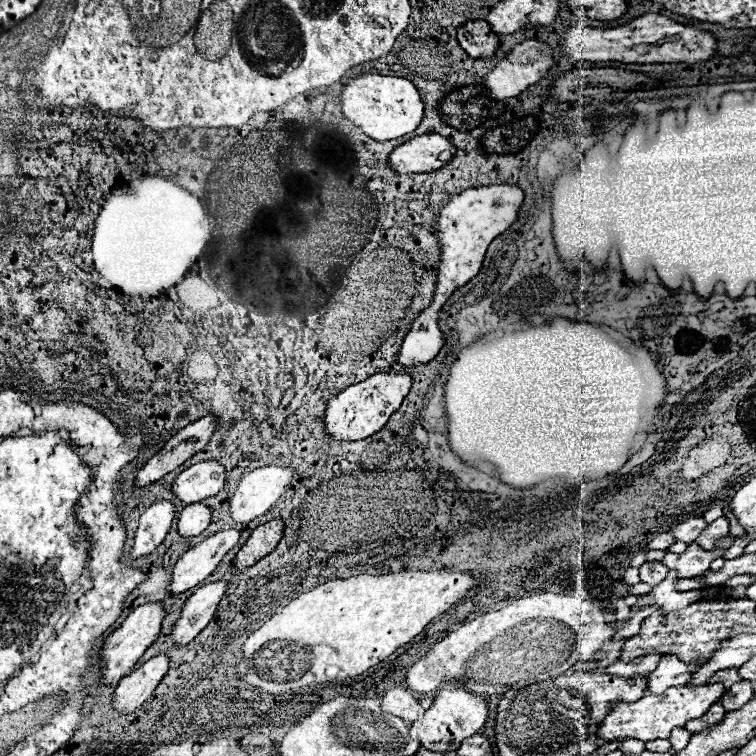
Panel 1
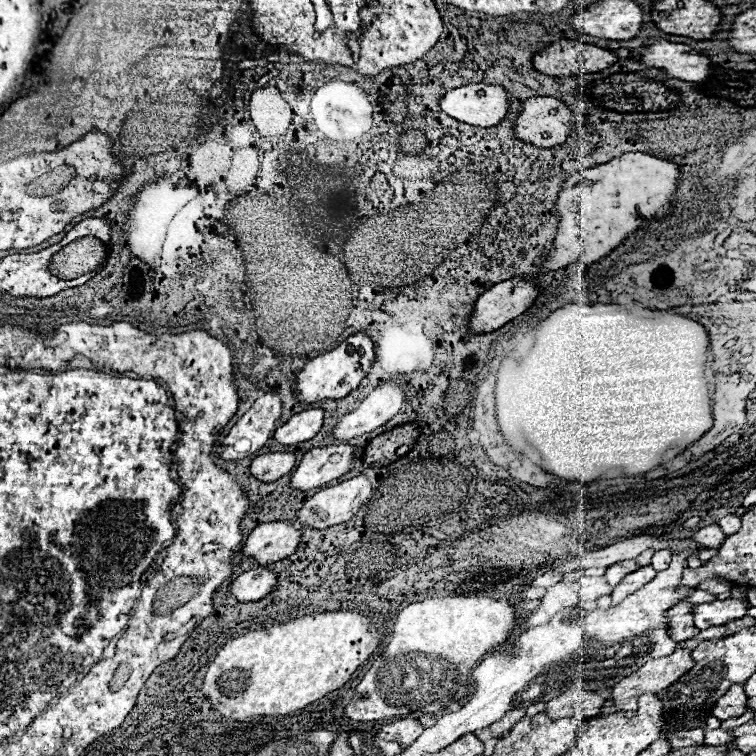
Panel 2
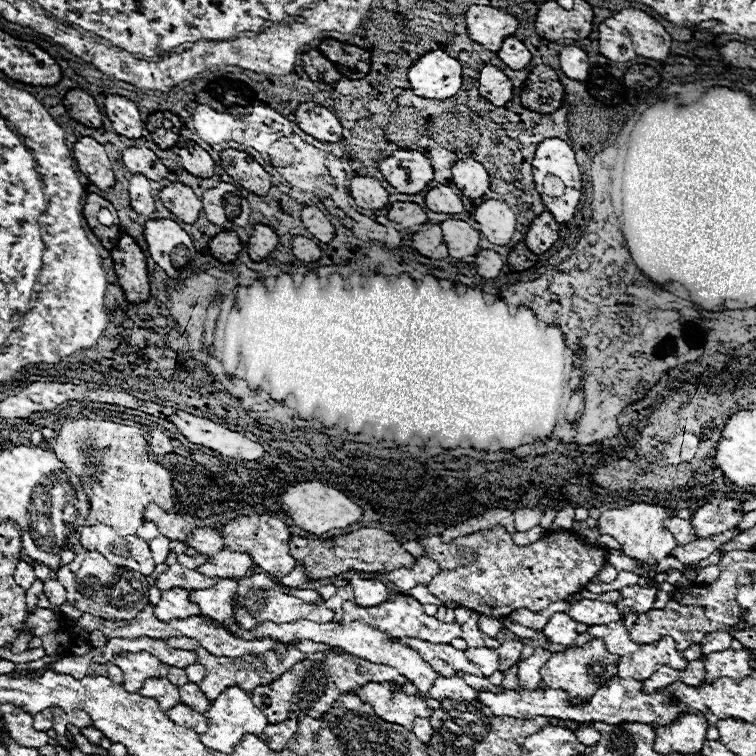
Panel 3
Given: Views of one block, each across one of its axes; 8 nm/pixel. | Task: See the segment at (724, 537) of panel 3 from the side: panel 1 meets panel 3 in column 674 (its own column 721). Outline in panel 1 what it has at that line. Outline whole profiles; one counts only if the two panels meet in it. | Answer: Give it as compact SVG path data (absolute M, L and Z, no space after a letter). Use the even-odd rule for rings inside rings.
M692 542L686 552L682 554L672 554L668 552L662 560L662 564L666 564L668 568L678 572L678 578L694 578L700 576L702 572L706 572L710 568L710 562L716 558L722 558L724 550L714 548L714 550L704 550L700 548L696 542Z

